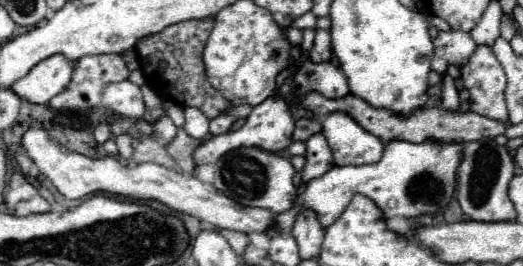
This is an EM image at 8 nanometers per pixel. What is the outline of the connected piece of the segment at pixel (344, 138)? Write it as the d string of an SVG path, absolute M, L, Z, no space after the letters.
M346 112L328 114L322 122L322 134L328 140L336 166L372 164L382 158L384 142L366 132Z

